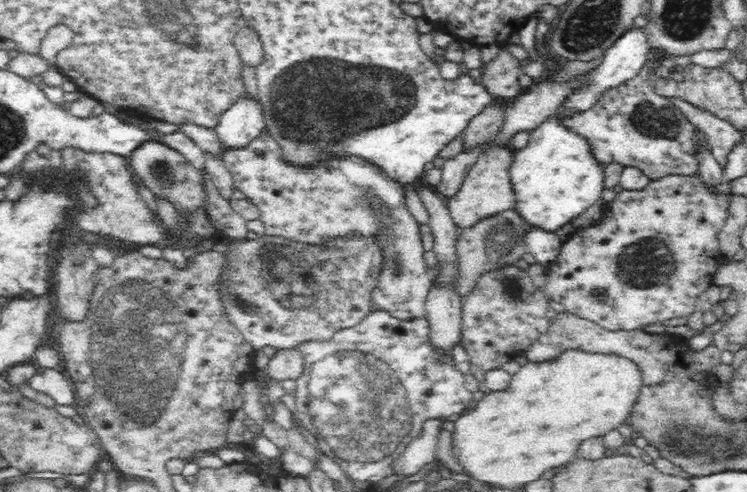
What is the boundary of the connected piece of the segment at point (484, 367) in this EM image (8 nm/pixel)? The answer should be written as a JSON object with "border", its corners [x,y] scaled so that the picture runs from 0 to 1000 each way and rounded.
{"border":[[[692,537],[647,553],[637,581],[618,604],[620,667],[614,699],[627,720],[629,756],[641,774],[648,774],[656,752],[677,740],[679,724],[703,713],[736,663],[730,644],[736,608]]]}

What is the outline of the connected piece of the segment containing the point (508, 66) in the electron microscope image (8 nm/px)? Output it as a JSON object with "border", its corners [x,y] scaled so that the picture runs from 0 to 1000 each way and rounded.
{"border":[[[672,100],[659,124],[653,124],[645,144],[644,171],[659,193],[671,205],[681,207],[697,191],[696,154],[701,146],[693,118],[687,118]]]}

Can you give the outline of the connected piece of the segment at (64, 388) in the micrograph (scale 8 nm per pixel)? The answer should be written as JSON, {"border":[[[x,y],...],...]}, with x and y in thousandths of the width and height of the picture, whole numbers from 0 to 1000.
{"border":[[[70,746],[48,758],[39,772],[39,783],[56,801],[64,801],[80,825],[100,825],[99,787],[90,760],[80,746]]]}

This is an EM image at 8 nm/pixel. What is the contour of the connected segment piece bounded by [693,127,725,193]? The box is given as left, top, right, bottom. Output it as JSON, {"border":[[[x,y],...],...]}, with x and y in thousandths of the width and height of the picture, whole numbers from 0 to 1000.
{"border":[[[932,258],[928,270],[930,272],[930,307],[928,311],[933,325],[934,358],[950,386],[959,392],[961,376],[969,370],[969,341],[950,305],[948,272],[942,270],[937,258]]]}

